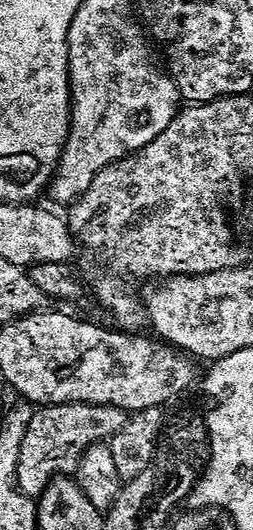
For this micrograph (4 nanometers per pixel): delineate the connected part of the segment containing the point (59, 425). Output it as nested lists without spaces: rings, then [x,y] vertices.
[[[69,402],[51,404],[37,409],[32,418],[32,426],[28,426],[28,434],[24,438],[24,446],[18,449],[18,487],[23,492],[40,494],[50,485],[50,480],[59,471],[58,460],[70,460],[81,457],[91,444],[99,439],[101,432],[113,433],[123,423],[123,409],[115,406],[99,406],[96,403]]]

